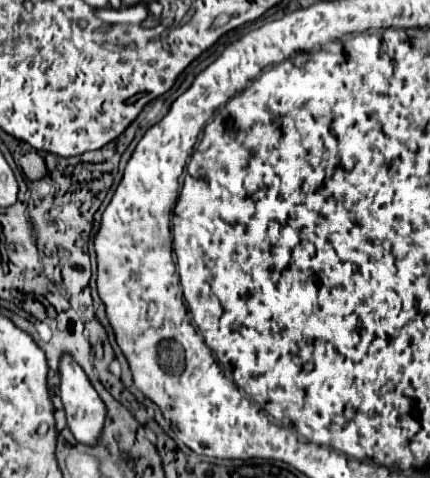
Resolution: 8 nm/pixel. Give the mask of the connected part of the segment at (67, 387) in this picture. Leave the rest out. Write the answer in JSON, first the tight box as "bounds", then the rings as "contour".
{"bounds":[60,353,106,445],"contour":[[[68,353],[60,357],[60,399],[64,403],[64,411],[66,411],[66,417],[68,417],[68,427],[74,433],[76,441],[80,441],[84,445],[94,445],[96,439],[100,437],[102,427],[104,427],[106,407],[100,401],[94,387],[90,385],[84,369]]]}

